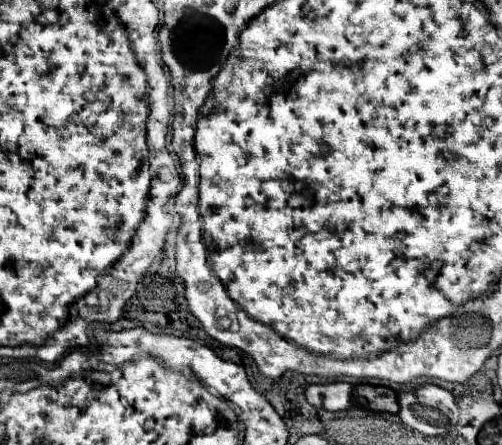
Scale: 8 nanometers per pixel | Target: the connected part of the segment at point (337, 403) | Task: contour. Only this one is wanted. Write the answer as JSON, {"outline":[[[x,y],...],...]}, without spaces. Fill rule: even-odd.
{"outline":[[[325,383],[325,385],[309,385],[305,395],[307,401],[315,407],[323,407],[327,411],[345,411],[351,407],[351,391],[349,383]]]}

